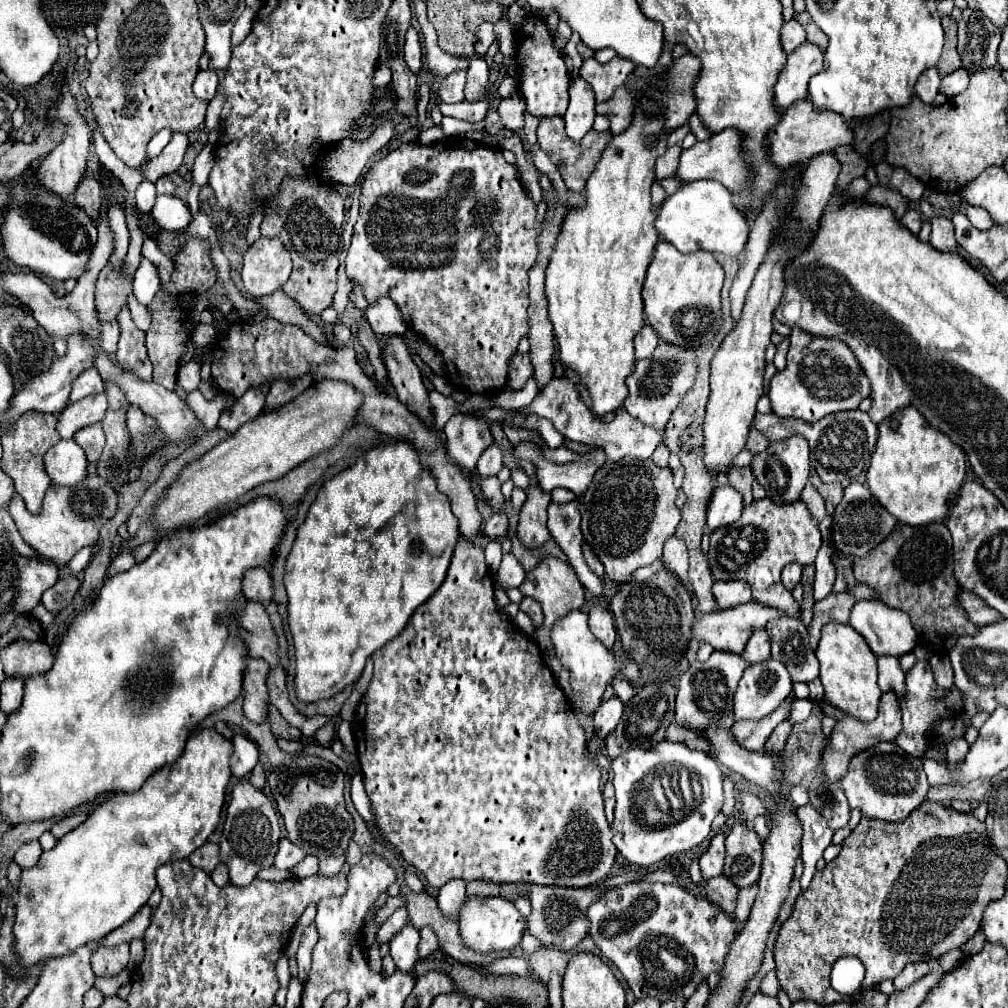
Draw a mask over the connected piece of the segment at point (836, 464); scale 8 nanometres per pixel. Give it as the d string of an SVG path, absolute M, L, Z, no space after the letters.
M859 409L831 413L815 423L783 419L783 417L777 417L775 413L769 413L769 415L757 413L751 427L761 431L769 439L769 443L783 441L785 437L793 437L793 435L803 435L809 441L811 465L813 465L815 473L819 475L819 479L823 483L841 481L843 485L857 479L867 469L869 459L873 455L873 447L877 443L877 435L879 435L877 425L871 421L871 417Z

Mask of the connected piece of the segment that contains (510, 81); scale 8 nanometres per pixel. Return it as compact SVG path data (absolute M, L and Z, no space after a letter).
M507 75L499 84L499 95L502 99L511 97L518 93L518 89L515 79Z

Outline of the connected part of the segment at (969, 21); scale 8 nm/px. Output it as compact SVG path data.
M963 9L959 21L959 45L963 67L973 75L989 69L997 63L997 47L1001 41L1001 29L995 27L981 11Z

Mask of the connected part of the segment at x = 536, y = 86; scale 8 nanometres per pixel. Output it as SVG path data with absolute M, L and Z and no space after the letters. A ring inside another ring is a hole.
M529 17L523 23L523 39L517 49L517 63L521 67L521 93L527 101L527 111L535 117L549 117L549 115L565 115L565 107L569 103L569 83L571 77L567 73L565 61L561 51L553 47L553 37L547 25L535 17Z

